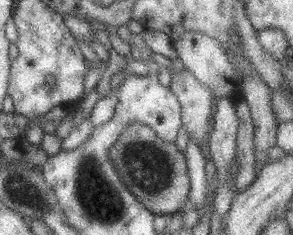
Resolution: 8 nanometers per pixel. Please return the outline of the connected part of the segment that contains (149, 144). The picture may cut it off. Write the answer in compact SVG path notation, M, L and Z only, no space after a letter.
M128 123L108 149L108 160L126 191L148 212L170 216L187 210L189 179L185 157L174 143L162 142L140 123Z

